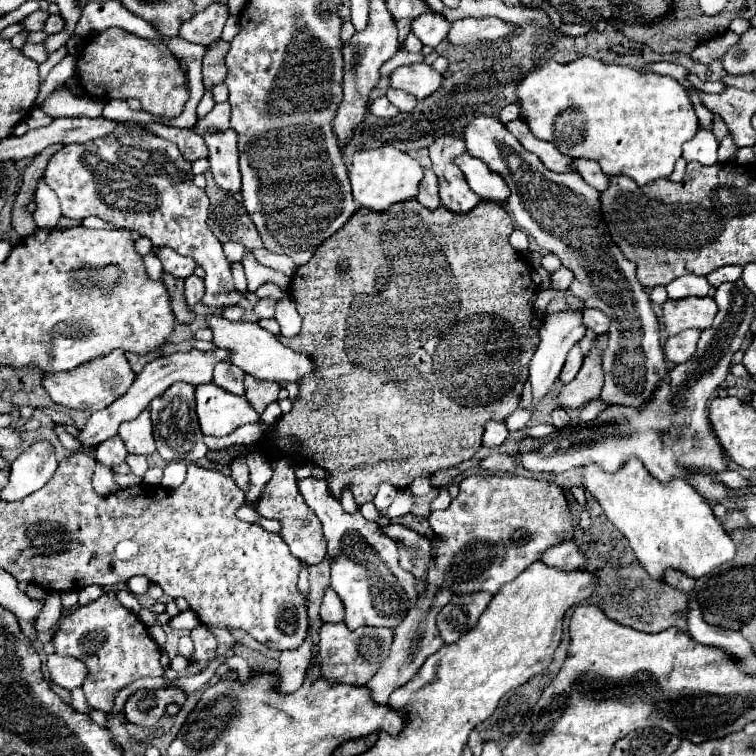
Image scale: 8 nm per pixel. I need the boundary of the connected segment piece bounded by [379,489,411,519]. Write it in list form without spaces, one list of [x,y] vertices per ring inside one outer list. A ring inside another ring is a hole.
[[[399,489],[393,503],[385,511],[379,511],[379,515],[395,519],[395,517],[401,517],[401,515],[409,513],[409,509],[411,509],[411,491],[409,489]]]

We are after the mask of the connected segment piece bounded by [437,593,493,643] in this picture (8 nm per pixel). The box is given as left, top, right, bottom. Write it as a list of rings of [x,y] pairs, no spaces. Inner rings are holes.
[[[473,593],[465,597],[455,597],[439,615],[437,615],[437,627],[441,633],[441,639],[445,643],[457,641],[463,633],[467,633],[475,623],[479,621],[481,613],[491,601],[491,593]]]

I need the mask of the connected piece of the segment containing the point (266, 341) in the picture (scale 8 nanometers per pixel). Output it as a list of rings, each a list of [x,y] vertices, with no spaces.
[[[205,315],[205,321],[209,329],[213,331],[213,345],[229,351],[231,353],[229,361],[241,367],[247,375],[253,375],[263,381],[295,381],[297,383],[307,373],[315,371],[315,363],[309,355],[303,355],[285,347],[277,337],[273,337],[269,331],[259,327],[257,323],[229,321],[217,315]]]

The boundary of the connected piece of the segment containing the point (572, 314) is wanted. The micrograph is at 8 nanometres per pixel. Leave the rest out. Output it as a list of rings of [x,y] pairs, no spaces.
[[[567,309],[567,311],[559,311],[559,313],[545,313],[543,325],[539,329],[541,341],[539,341],[539,347],[537,347],[531,363],[529,363],[529,383],[533,387],[533,407],[537,407],[539,401],[551,391],[553,383],[557,381],[557,377],[563,369],[567,353],[571,351],[571,347],[575,343],[579,343],[583,339],[587,327],[583,325],[581,311],[583,309]]]

